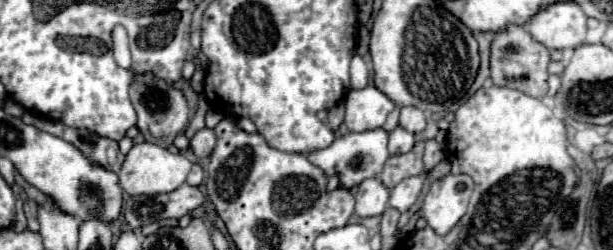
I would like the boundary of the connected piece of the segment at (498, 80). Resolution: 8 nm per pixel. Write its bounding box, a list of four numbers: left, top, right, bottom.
[491,24,551,98]

